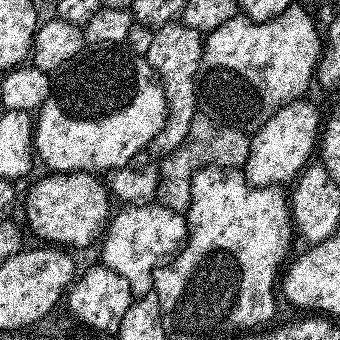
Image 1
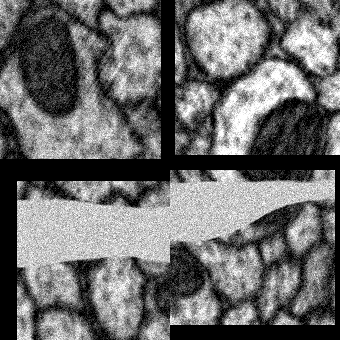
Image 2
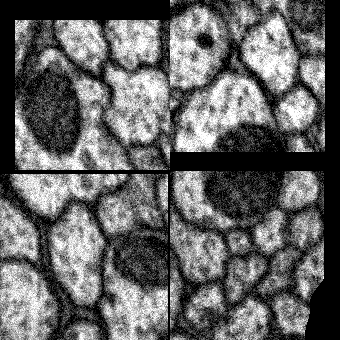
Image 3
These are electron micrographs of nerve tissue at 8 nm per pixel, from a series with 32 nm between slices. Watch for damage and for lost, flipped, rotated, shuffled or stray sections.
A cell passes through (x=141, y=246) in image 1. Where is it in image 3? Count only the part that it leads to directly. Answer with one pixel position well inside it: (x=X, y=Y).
(x=142, y=104)

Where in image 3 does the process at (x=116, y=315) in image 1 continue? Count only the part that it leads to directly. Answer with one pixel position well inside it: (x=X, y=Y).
(x=135, y=35)

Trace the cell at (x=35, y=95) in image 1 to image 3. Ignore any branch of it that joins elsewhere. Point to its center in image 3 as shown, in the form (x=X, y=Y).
(x=294, y=113)

